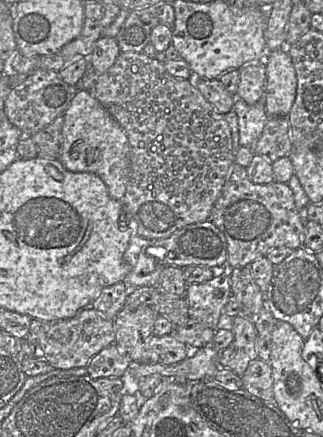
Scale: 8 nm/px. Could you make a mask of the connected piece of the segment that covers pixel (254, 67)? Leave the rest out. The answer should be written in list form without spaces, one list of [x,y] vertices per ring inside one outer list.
[[[267,55],[261,61],[252,61],[240,68],[236,95],[247,104],[259,102],[265,93]]]

